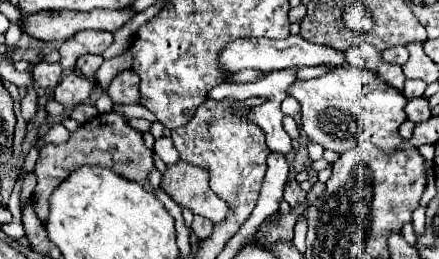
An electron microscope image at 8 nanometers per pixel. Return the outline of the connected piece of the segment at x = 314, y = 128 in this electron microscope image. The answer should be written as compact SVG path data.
M345 63L321 77L295 81L289 87L289 95L295 97L301 105L303 133L309 141L319 143L323 149L345 153L353 149L359 139L367 139L385 151L395 151L401 145L399 125L407 119L403 111L407 99L401 91L389 87L385 81L381 81L379 75L371 71Z

